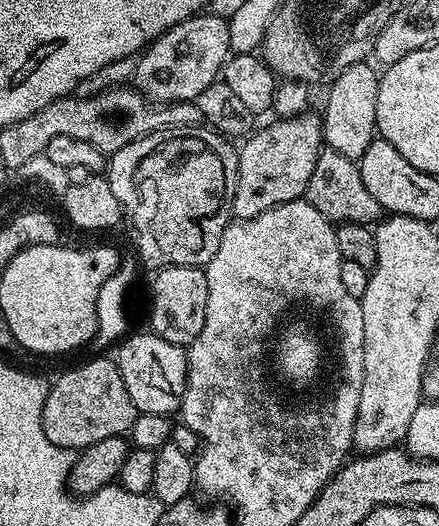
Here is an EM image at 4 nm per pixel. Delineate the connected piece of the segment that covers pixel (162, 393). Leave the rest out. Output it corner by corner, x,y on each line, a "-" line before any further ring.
151,330
131,336
121,339
114,353
116,369
122,374
122,382
126,382
126,394
130,394
130,402
134,402
137,413
163,416
175,413
184,400
188,381
187,351
174,342
166,342
166,338

